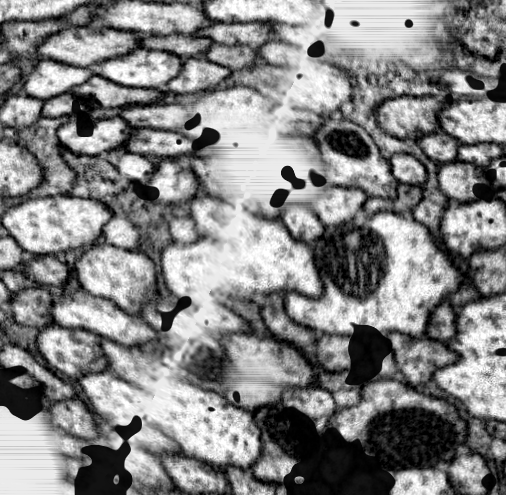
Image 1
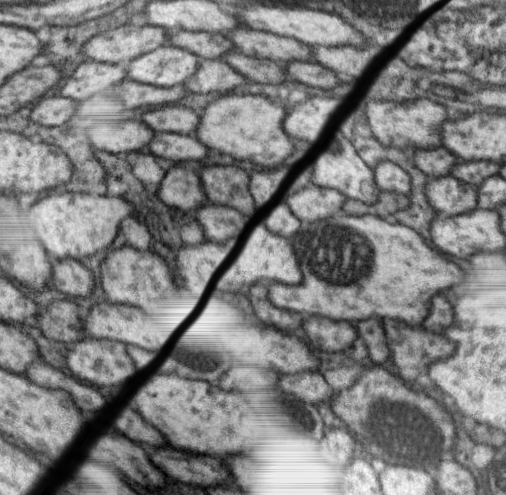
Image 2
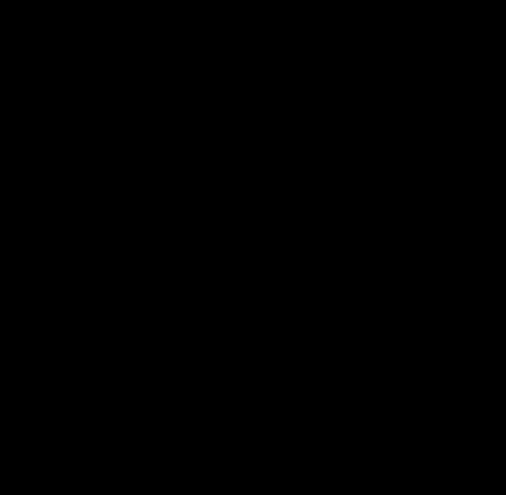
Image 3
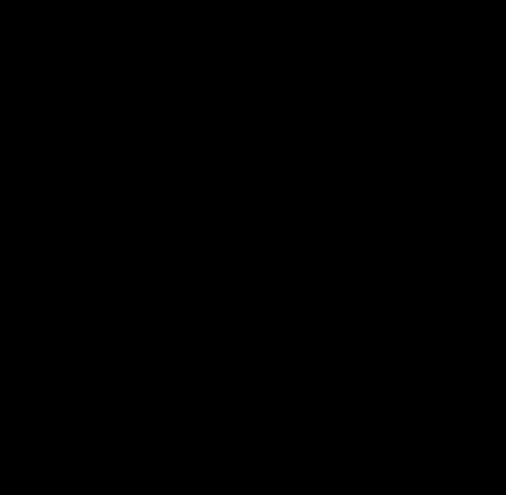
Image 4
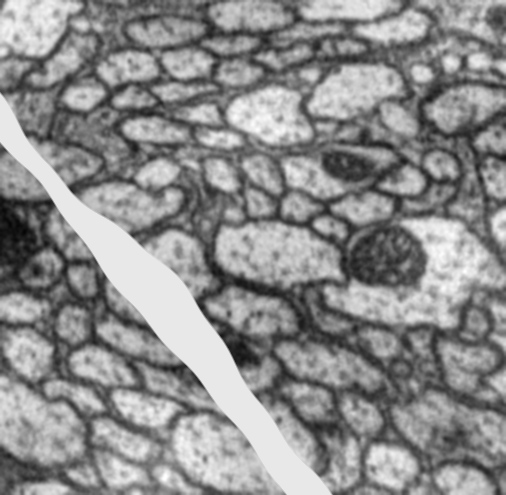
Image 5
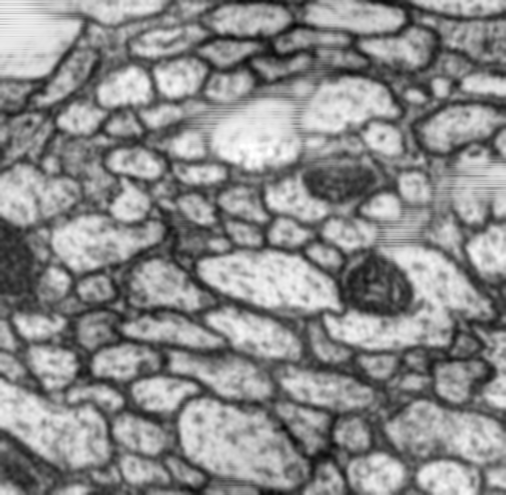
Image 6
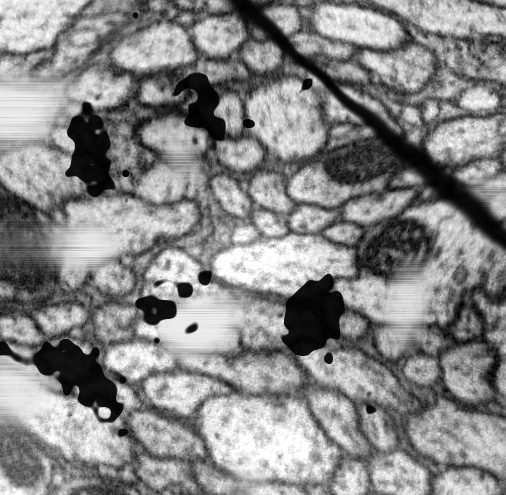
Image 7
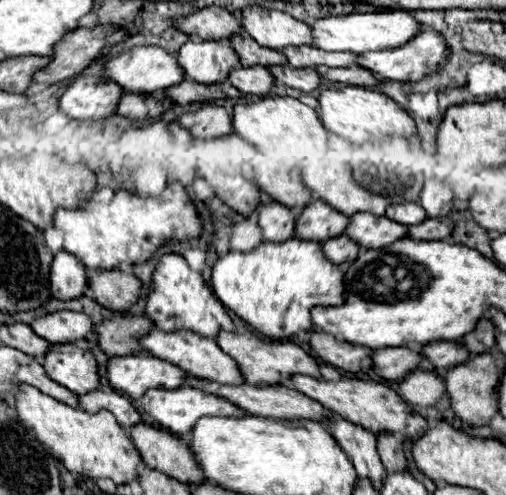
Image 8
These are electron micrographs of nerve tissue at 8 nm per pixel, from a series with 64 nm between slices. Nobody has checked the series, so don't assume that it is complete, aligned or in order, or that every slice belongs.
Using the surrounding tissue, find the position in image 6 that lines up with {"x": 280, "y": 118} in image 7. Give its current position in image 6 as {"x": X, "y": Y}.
{"x": 260, "y": 136}

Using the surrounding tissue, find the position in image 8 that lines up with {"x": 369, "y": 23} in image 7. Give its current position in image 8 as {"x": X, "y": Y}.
{"x": 355, "y": 27}

